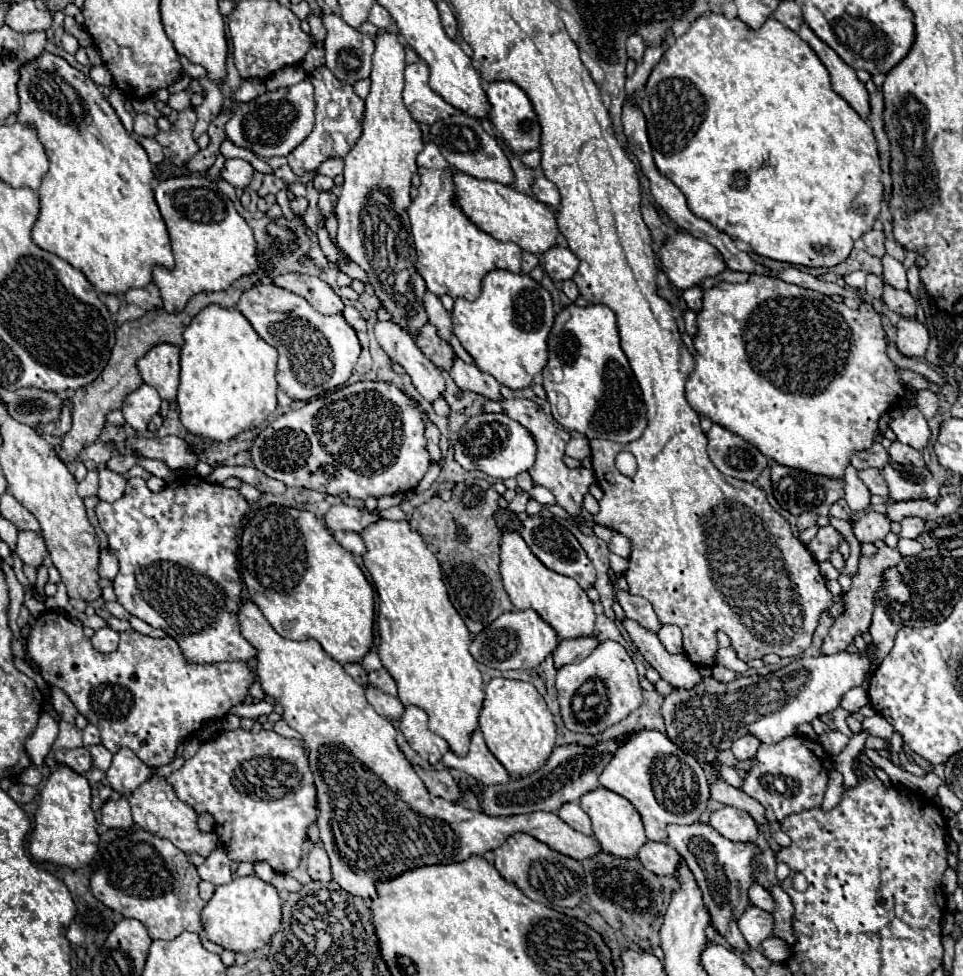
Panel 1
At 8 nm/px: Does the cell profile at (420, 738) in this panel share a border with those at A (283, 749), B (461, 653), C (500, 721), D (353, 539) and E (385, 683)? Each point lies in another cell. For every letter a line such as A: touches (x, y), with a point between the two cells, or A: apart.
A: apart
B: touches (428, 726)
C: apart
D: apart
E: apart

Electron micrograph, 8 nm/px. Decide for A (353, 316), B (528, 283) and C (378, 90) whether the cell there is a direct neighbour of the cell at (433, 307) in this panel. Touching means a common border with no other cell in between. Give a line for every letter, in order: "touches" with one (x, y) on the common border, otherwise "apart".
A: apart
B: touches (451, 323)
C: touches (424, 306)

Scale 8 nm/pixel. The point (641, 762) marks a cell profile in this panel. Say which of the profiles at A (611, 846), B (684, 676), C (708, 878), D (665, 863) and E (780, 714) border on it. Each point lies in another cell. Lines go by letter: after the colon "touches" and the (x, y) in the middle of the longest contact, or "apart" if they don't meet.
A: touches (632, 805)
B: apart
C: touches (677, 824)
D: touches (656, 841)
E: touches (682, 749)

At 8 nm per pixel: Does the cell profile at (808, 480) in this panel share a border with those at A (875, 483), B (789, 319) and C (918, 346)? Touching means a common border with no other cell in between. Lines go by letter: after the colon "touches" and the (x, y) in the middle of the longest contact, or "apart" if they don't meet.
A: apart
B: touches (808, 472)
C: apart

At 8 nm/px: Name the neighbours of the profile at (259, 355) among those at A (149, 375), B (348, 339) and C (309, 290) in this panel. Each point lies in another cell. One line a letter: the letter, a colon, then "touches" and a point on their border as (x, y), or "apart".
A: touches (179, 373)
B: touches (264, 341)
C: apart

